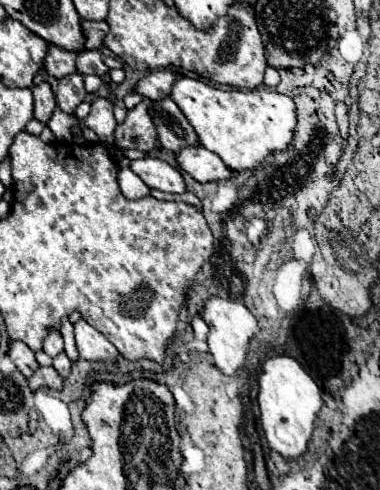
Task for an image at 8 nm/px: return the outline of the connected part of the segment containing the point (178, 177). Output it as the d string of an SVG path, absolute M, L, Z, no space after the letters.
M148 156L142 160L132 160L130 170L134 174L138 174L148 188L156 188L162 192L172 192L172 194L176 194L176 192L180 194L186 190L182 174L158 158Z

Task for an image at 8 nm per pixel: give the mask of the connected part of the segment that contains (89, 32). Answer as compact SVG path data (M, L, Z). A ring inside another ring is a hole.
M82 20L82 32L84 32L84 48L94 48L98 50L102 46L102 38L108 34L108 24L102 22L90 22L90 20Z

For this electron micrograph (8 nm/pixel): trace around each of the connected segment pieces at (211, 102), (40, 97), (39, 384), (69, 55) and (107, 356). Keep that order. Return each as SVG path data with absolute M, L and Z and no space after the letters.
M178 76L176 84L172 86L170 98L178 104L178 108L184 112L184 116L192 124L194 132L198 134L200 146L218 154L222 162L232 170L252 170L268 154L276 150L286 150L288 144L292 142L292 132L296 128L296 108L290 96L268 92L268 90L220 90L220 88L208 86L202 80Z
M42 82L40 86L32 88L32 92L34 92L34 118L46 126L56 108L54 90L50 88L50 84Z
M40 366L28 378L28 384L30 384L32 390L38 390L38 388L54 388L54 390L60 390L62 388L62 378L56 372L56 368L52 368L52 366Z
M50 46L44 58L44 70L54 78L64 78L76 72L76 52Z
M78 320L74 324L74 338L76 338L76 348L82 360L98 362L98 360L118 360L118 350L114 348L112 342L108 342L98 330L94 330L88 322Z

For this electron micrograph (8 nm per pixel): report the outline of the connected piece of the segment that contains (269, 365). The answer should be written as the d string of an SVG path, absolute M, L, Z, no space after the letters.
M276 354L262 362L262 372L258 376L258 406L260 422L266 432L266 440L272 450L284 458L296 458L306 450L312 436L314 418L322 408L321 387L312 376L300 366L300 362L288 354Z

